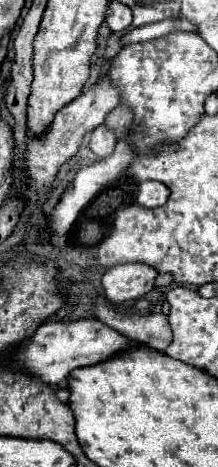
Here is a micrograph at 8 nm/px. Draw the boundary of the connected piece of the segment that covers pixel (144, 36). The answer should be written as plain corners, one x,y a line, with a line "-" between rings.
185,18
161,20
161,22
155,22
155,24
147,24
147,26
129,30
125,36
121,36
119,44
125,46
125,44
133,44
133,42
145,42
145,40
151,40
151,38
165,36
165,34
169,34
173,30
197,30
197,28
193,24
189,24

